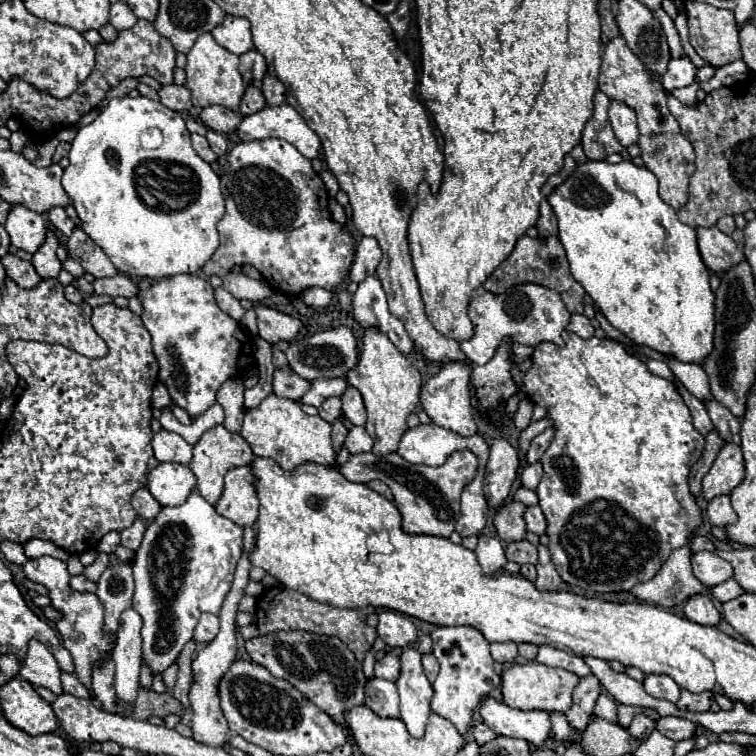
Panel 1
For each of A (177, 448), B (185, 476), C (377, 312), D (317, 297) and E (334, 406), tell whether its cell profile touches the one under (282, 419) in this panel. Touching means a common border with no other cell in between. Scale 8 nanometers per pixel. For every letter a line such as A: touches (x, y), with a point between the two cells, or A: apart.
A: apart
B: apart
C: apart
D: apart
E: touches (324, 419)

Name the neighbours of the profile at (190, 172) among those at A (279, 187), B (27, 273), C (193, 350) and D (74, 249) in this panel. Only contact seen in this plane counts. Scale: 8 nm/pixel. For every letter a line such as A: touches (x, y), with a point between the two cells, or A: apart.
A: touches (217, 223)
B: apart
C: touches (175, 275)
D: touches (100, 249)

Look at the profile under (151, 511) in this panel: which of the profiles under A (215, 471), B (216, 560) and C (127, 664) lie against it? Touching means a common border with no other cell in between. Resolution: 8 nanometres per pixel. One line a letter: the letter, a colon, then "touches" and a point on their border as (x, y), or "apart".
A: apart
B: touches (156, 514)
C: apart

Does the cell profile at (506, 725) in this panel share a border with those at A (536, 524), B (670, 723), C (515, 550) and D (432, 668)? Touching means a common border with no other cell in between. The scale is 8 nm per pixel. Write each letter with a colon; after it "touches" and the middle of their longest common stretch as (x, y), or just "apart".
A: apart
B: apart
C: apart
D: apart

